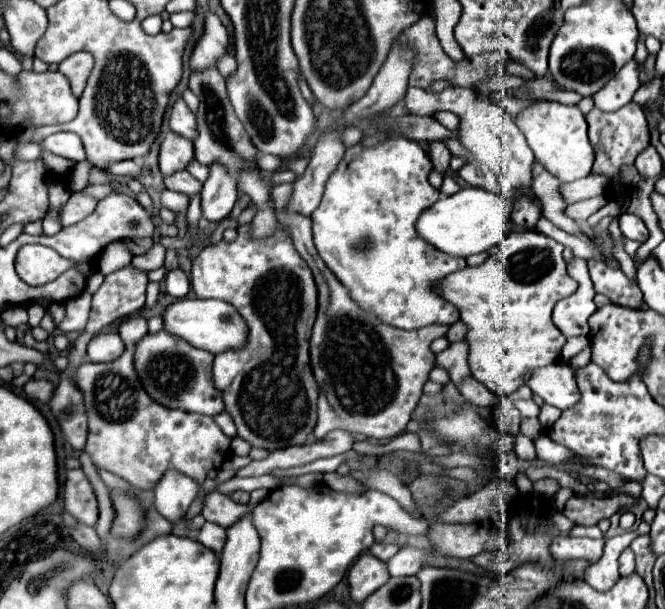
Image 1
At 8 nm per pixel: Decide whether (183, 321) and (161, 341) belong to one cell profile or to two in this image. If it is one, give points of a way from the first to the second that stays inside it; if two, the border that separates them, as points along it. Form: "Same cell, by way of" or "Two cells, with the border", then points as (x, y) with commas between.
Two cells, with the border (164, 329), (178, 338), (183, 338), (196, 348), (207, 350), (215, 355)

